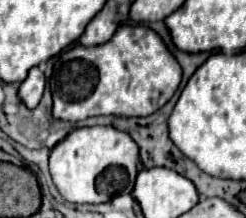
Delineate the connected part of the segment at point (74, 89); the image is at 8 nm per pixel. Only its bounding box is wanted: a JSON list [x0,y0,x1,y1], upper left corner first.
[49,25,181,121]

